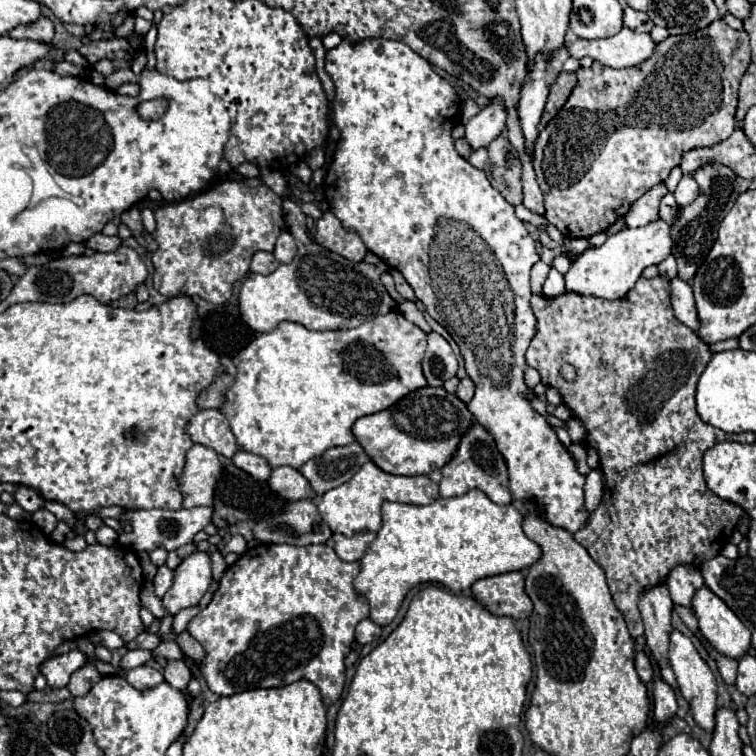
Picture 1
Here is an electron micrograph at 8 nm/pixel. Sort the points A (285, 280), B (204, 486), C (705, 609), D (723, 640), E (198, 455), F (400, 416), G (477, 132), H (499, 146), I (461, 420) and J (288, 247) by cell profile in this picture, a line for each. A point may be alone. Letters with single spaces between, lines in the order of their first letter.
A
B E
C D
F I
G
H
J

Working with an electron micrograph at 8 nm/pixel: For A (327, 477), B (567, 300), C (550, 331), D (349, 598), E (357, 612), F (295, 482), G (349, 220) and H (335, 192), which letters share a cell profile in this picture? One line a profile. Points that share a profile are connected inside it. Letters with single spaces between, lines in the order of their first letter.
A
B C
D E
F
G H

